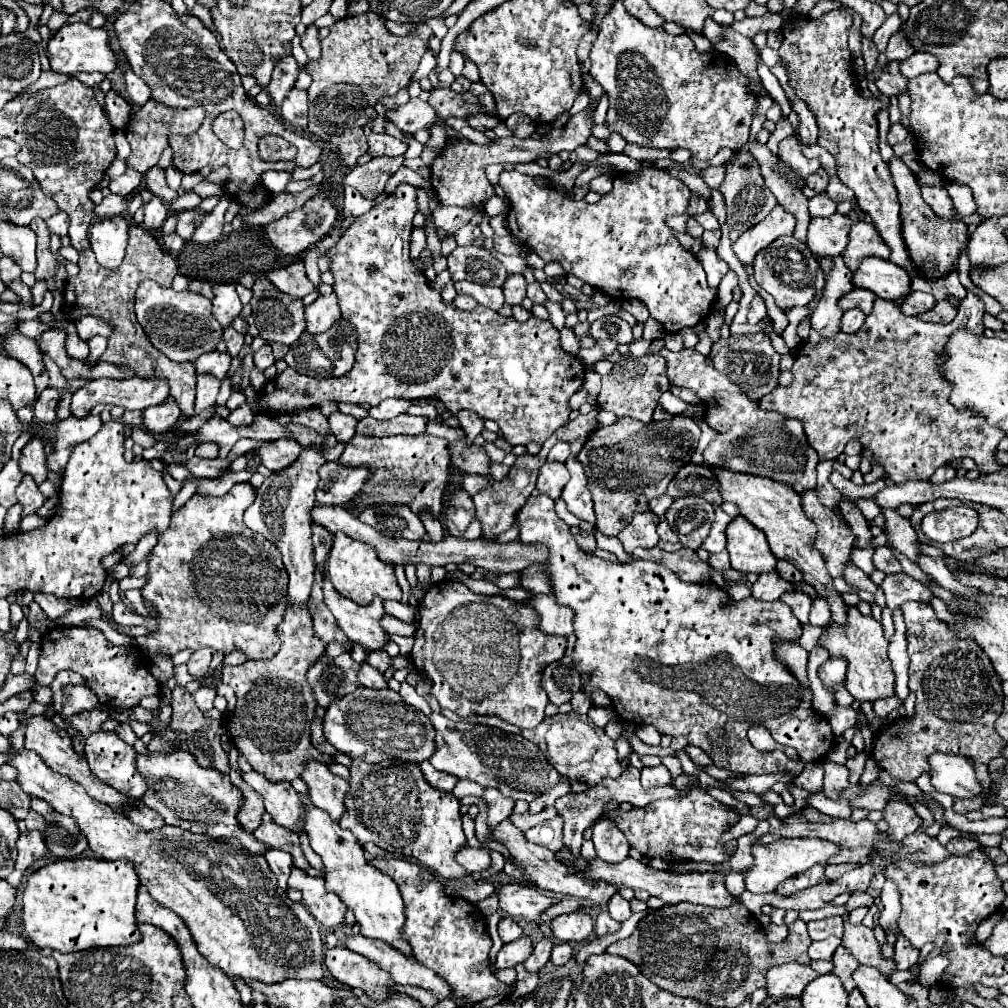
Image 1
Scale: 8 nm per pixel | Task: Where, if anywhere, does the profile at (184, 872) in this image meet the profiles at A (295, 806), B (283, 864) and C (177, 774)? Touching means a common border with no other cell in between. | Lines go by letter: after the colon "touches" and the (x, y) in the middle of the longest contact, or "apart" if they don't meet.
A: apart
B: touches (273, 874)
C: touches (215, 838)

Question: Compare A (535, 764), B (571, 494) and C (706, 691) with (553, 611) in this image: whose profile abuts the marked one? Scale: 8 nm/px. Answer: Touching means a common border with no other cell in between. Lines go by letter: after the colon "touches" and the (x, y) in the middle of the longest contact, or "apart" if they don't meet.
A: apart
B: apart
C: touches (569, 608)

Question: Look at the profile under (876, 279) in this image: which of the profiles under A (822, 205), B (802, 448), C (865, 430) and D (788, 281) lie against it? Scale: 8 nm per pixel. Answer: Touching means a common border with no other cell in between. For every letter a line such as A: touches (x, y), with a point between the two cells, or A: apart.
A: apart
B: apart
C: touches (884, 299)
D: apart

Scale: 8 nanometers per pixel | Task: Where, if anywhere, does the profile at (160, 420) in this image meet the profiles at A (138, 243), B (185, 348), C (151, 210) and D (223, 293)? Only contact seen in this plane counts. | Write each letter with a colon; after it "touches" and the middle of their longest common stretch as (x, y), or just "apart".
A: touches (177, 406)
B: apart
C: apart
D: apart

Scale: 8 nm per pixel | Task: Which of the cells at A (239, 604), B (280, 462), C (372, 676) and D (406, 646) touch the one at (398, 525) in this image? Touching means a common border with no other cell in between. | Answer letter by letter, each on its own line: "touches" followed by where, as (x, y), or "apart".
A: apart
B: apart
C: apart
D: apart

